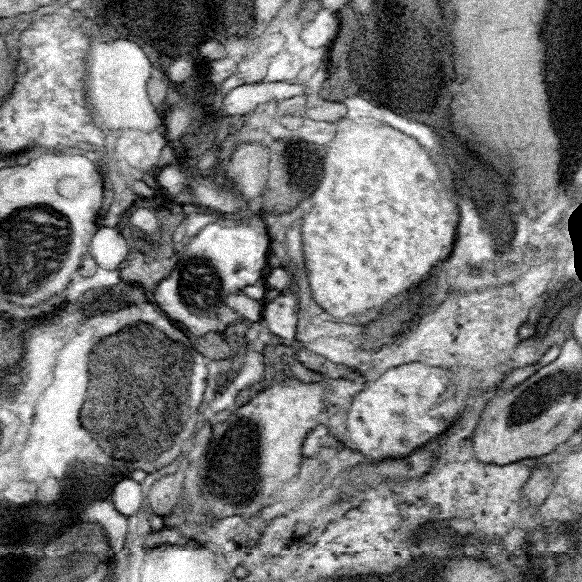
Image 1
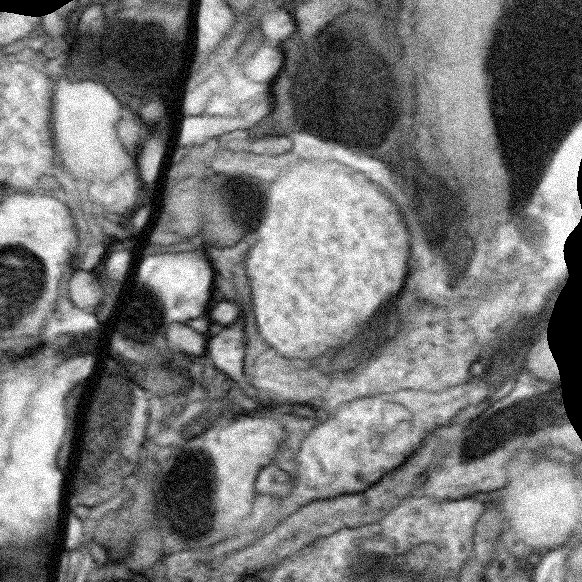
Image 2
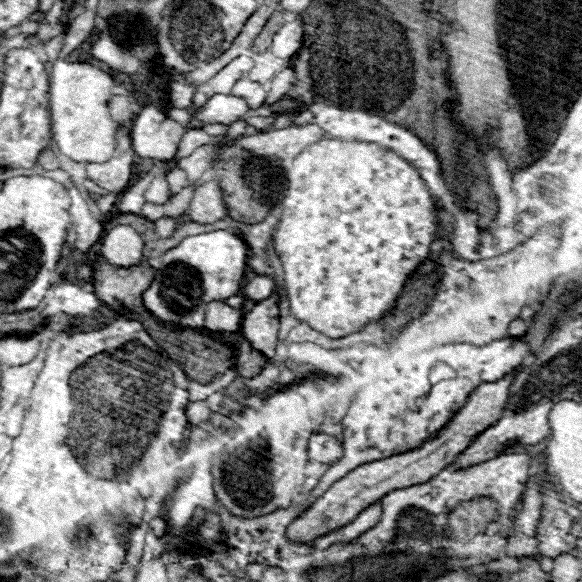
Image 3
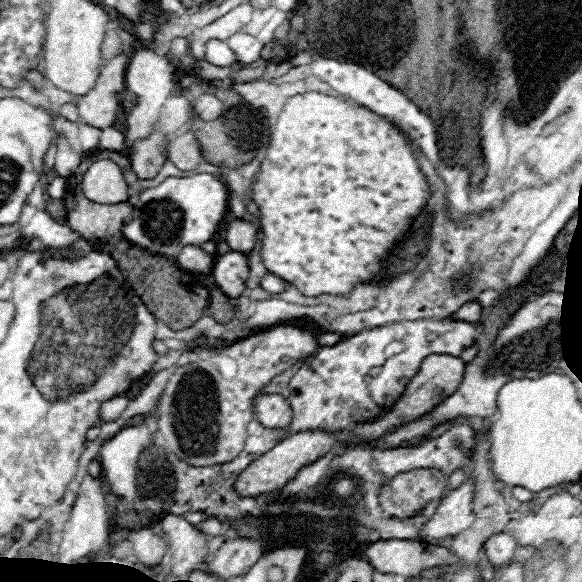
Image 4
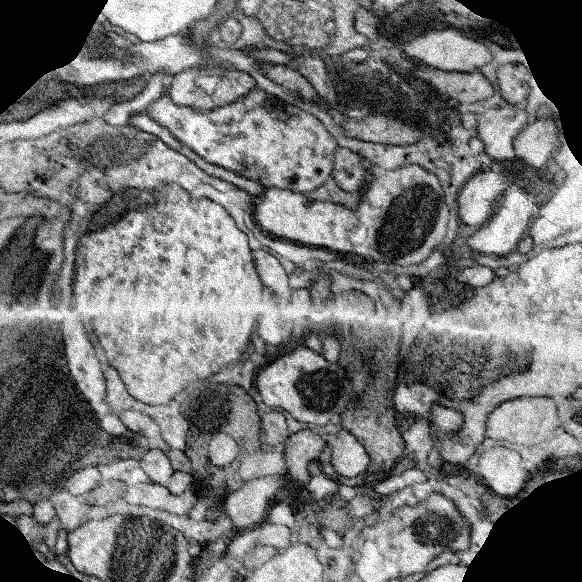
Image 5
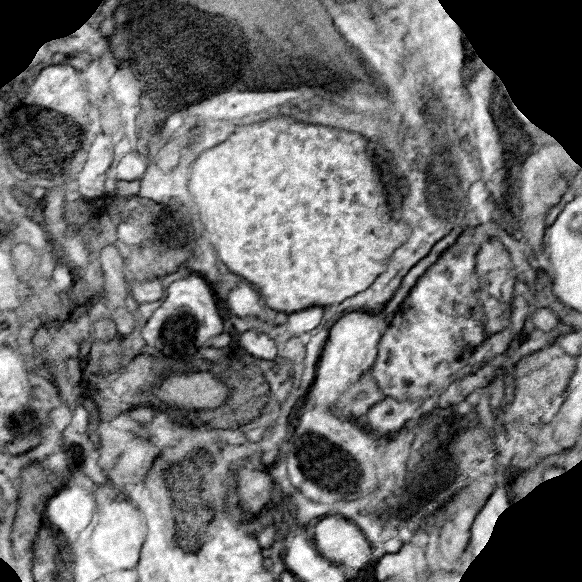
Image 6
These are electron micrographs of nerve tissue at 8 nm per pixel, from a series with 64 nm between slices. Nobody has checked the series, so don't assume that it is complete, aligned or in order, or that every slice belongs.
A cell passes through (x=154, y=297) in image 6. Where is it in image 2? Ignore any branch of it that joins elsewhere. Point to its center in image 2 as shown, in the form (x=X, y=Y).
(x=182, y=215)

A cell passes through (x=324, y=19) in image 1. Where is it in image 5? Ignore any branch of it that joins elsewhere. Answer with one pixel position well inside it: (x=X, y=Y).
(x=77, y=484)

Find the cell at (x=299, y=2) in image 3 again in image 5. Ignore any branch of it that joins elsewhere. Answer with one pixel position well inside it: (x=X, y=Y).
(x=44, y=511)

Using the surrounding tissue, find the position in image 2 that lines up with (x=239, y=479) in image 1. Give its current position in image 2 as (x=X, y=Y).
(x=188, y=514)

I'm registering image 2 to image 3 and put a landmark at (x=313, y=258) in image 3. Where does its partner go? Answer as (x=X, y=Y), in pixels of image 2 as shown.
(x=284, y=286)

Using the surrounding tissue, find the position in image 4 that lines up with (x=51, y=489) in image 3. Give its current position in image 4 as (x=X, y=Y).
(x=9, y=415)

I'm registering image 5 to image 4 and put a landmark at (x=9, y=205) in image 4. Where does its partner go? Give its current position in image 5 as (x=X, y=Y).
(x=435, y=502)

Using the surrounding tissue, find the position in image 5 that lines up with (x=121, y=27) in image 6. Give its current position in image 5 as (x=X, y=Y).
(x=20, y=492)

